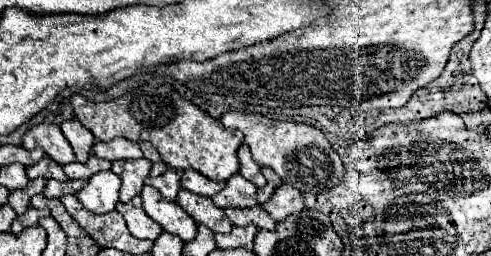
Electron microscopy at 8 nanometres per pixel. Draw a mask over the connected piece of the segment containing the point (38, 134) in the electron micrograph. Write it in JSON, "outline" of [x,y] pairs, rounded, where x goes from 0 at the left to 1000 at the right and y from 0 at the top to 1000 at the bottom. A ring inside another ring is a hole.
{"outline":[[[100,477],[75,484],[47,531],[47,578],[67,586],[71,570],[84,570],[100,617],[108,617],[116,641],[141,641],[153,625],[153,602],[145,586],[145,563],[128,531],[124,500]]]}

